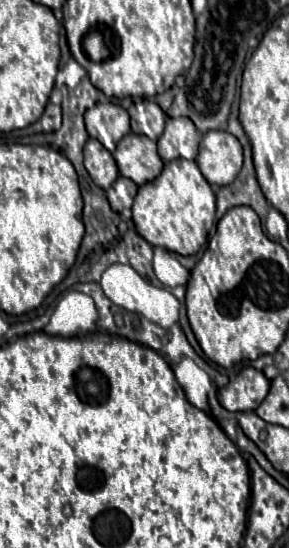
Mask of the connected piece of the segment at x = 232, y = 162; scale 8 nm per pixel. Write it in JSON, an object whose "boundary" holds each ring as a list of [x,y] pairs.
{"boundary":[[[209,130],[199,144],[197,164],[209,184],[227,186],[241,170],[243,148],[233,134]]]}

